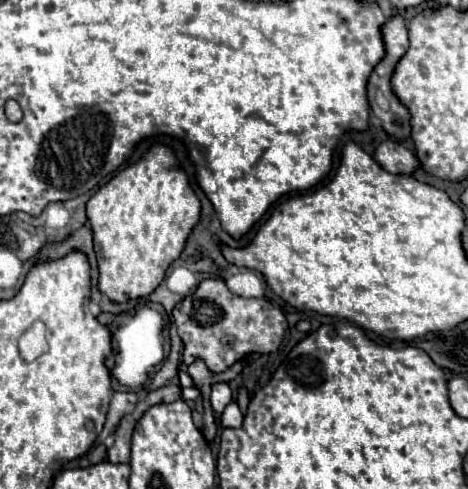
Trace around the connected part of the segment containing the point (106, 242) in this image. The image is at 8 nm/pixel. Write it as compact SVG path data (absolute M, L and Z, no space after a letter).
M152 144L138 162L120 170L88 200L86 214L94 232L94 250L100 270L100 292L114 302L126 302L148 296L158 288L166 274L166 268L180 256L190 230L200 218L200 200L194 194L186 172L178 166L174 150L164 144Z

